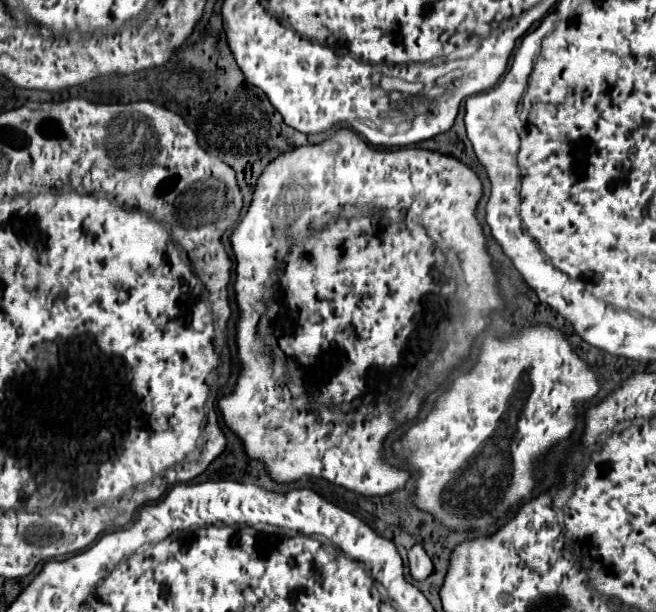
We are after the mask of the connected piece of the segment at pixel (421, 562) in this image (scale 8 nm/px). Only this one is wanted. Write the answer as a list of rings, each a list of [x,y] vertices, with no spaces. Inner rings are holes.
[[[414,545],[408,553],[408,561],[410,561],[410,575],[416,581],[424,581],[430,577],[432,573],[432,561],[426,555],[426,551],[422,549],[422,545]]]

